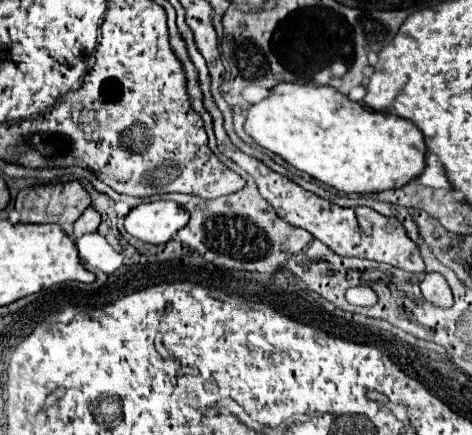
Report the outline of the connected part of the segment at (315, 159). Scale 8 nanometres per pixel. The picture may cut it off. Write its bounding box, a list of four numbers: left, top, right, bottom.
[245,82,427,194]

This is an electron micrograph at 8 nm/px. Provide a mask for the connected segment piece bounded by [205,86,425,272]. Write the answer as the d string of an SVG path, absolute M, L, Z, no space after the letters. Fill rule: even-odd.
M211 86L207 90L205 104L207 104L205 108L209 110L209 114L213 116L213 126L215 126L219 152L223 156L231 158L233 162L237 162L247 174L251 174L255 178L261 196L269 200L269 204L277 210L277 214L283 220L311 232L315 238L319 238L323 244L327 244L339 256L369 258L369 260L375 260L375 262L385 262L385 264L397 266L397 268L407 270L407 272L425 272L425 264L419 256L419 246L407 236L403 224L399 224L399 220L395 216L383 216L383 214L379 214L371 208L365 208L365 206L361 206L359 210L341 208L341 206L337 206L333 202L327 202L325 198L319 198L317 194L297 186L287 176L281 176L281 174L269 170L263 162L259 162L257 158L253 158L249 154L239 152L239 148L233 146L233 142L229 140L229 136L223 128L223 116L219 112L213 96L211 96ZM357 216L359 216L359 220L357 220Z

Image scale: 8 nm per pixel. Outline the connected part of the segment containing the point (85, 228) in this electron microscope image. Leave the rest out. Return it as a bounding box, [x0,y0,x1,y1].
[73,206,101,238]

